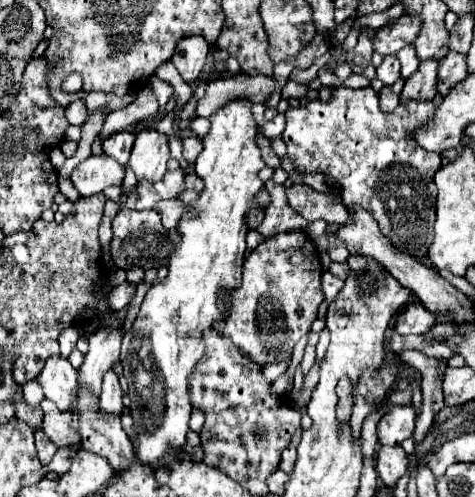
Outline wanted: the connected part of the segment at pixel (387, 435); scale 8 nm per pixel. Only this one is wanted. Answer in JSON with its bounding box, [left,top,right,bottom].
[378,405,414,445]

